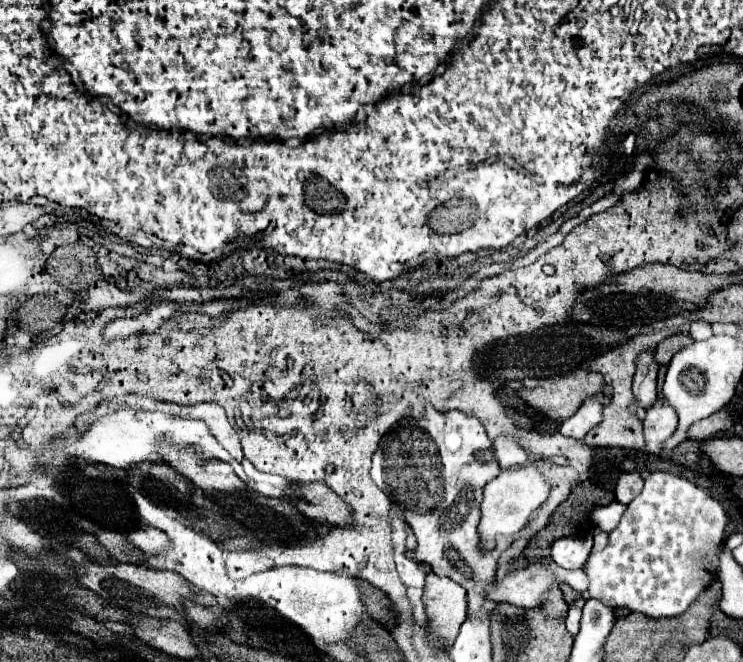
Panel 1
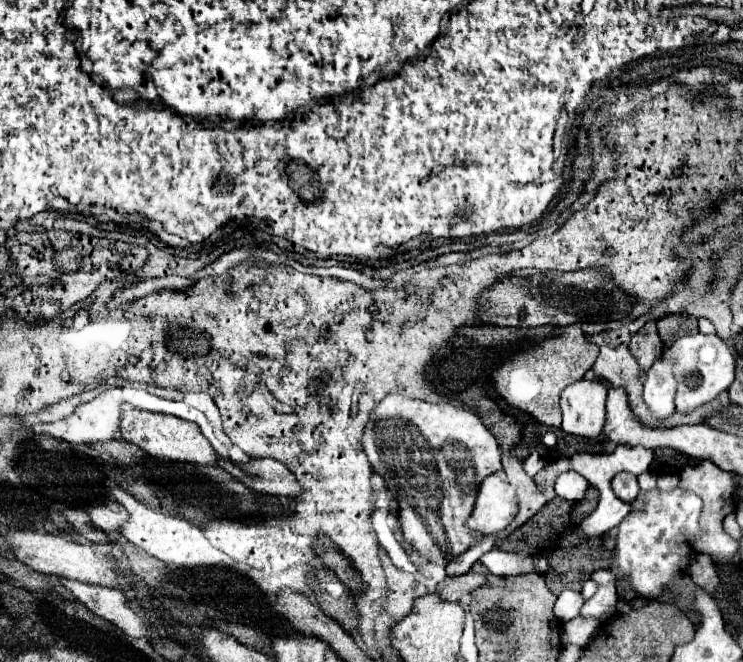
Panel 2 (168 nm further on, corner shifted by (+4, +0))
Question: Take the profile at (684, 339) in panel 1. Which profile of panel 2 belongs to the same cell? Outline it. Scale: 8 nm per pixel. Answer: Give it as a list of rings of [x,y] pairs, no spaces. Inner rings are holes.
[[[676,314],[676,316],[666,316],[658,320],[658,334],[664,342],[664,346],[672,346],[678,338],[686,334],[696,334],[698,332],[698,320],[688,314]]]

